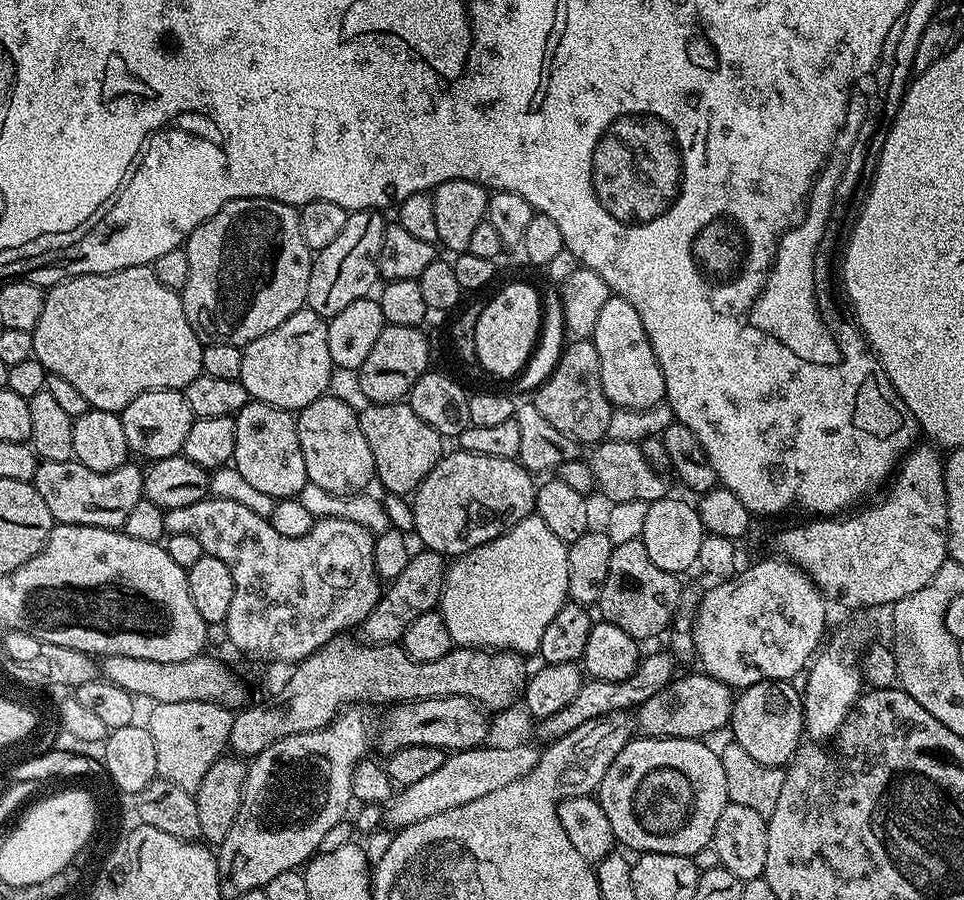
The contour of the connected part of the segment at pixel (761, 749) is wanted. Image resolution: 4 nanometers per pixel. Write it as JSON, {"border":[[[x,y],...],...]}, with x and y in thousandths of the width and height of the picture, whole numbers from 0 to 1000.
{"border":[[[796,756],[782,758],[782,762],[767,766],[766,772],[759,781],[759,799],[757,801],[758,821],[770,833],[776,834],[790,851],[813,853],[825,841],[831,830],[830,821],[835,821],[834,812],[834,780],[828,776],[828,764],[822,756]]]}

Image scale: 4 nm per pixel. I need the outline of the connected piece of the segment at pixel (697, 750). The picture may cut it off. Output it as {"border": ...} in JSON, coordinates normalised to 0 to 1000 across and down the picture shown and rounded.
{"border":[[[668,818],[657,820],[637,842],[629,864],[624,864],[620,888],[629,909],[633,909],[636,930],[661,948],[682,947],[721,952],[723,947],[738,939],[741,918],[749,909],[749,900],[756,893],[753,882],[753,860],[749,857],[747,837],[729,821],[683,820]]]}

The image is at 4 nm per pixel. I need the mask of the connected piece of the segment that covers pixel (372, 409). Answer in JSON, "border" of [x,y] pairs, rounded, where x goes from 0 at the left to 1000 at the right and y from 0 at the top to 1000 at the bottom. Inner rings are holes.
{"border":[[[383,448],[379,458],[372,459],[376,480],[390,513],[389,532],[411,553],[430,548],[437,536],[443,531],[450,518],[463,506],[462,486],[454,482],[434,460],[429,460],[426,448],[388,449]]]}

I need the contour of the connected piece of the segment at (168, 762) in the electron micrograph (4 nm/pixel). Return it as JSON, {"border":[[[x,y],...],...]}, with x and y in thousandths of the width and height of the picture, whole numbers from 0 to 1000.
{"border":[[[214,780],[166,781],[158,782],[155,788],[151,808],[163,830],[163,861],[201,880],[213,863],[214,856],[233,834],[244,792],[228,782]]]}

